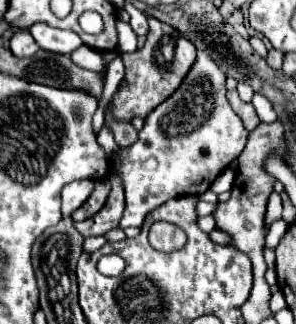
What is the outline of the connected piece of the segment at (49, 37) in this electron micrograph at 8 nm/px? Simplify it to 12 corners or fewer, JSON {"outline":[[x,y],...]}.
{"outline":[[35,23],[31,35],[41,49],[71,53],[83,45],[77,33]]}

